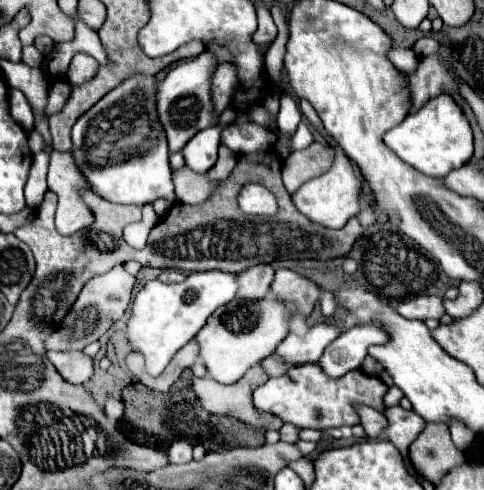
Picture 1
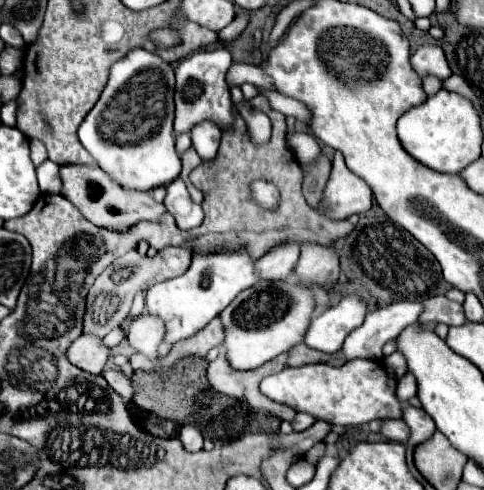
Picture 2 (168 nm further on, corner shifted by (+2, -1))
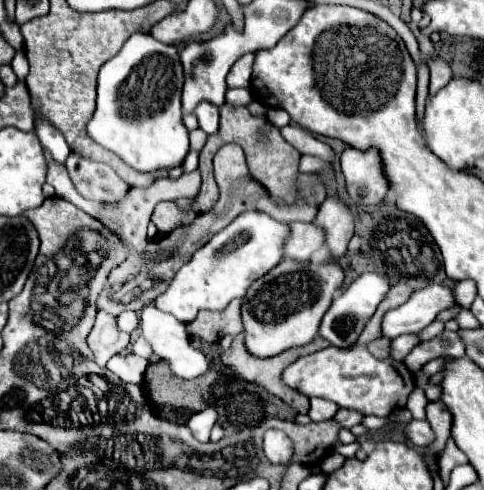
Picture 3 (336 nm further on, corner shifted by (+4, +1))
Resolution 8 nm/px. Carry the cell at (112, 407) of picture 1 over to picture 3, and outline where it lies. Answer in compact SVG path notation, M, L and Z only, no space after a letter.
M129 353L129 355L115 355L115 357L111 357L109 363L107 363L107 369L111 373L115 373L123 383L141 385L147 365L149 365L147 359Z

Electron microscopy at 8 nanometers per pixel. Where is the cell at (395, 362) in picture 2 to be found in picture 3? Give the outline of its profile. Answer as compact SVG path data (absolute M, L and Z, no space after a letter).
M433 321L431 325L427 325L427 327L419 333L419 335L421 335L421 343L425 343L425 341L437 337L441 331L443 331L443 323L441 323L441 321Z

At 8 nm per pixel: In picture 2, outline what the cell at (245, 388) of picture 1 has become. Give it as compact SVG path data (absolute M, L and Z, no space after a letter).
M221 353L215 361L211 361L211 365L207 369L209 383L219 393L233 395L237 399L247 401L253 409L271 411L273 415L277 415L283 421L293 421L295 415L297 415L297 411L293 411L291 407L283 407L281 403L273 403L273 399L267 399L259 391L259 383L261 383L263 377L285 369L287 357L289 355L283 353L283 355L275 357L273 361L265 363L263 367L257 367L253 371L233 371L233 367L229 367L229 361Z

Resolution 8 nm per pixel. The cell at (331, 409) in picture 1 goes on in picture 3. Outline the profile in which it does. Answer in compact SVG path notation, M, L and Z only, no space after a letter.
M399 283L393 285L389 289L389 293L385 295L385 299L379 303L375 315L371 317L371 321L365 325L363 333L357 339L357 345L353 349L335 349L335 347L327 347L321 349L317 353L311 353L303 359L297 359L295 363L291 363L281 379L287 387L303 393L305 397L323 397L327 401L333 401L335 405L339 405L339 409L353 409L357 413L363 415L375 415L375 417L387 417L393 409L403 409L407 403L407 395L413 391L415 381L413 381L413 373L403 367L403 363L395 361L395 359L375 359L369 351L367 351L367 343L371 339L381 337L379 333L379 321L383 317L383 313L387 309L399 307L403 305L403 301L407 301L407 297L413 291L407 289L407 285Z

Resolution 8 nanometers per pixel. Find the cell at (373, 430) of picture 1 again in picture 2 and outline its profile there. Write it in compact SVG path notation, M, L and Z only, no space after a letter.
M387 419L381 427L381 433L391 441L407 443L409 439L409 427L403 423L403 419Z

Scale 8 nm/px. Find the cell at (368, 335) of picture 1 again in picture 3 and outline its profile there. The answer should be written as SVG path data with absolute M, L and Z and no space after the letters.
M427 285L427 289L415 291L401 307L391 309L381 319L381 335L395 339L403 333L419 333L425 329L439 311L451 307L455 299L445 285Z

